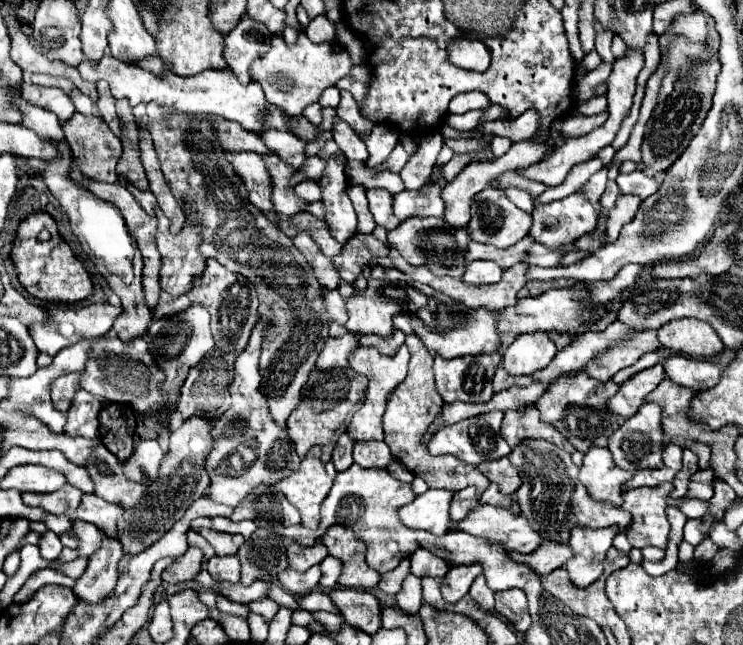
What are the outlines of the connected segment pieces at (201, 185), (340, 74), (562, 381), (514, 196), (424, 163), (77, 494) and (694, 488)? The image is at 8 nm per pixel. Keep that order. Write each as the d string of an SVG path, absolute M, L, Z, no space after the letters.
M157 102L147 104L147 116L161 170L175 198L181 206L185 198L197 202L199 222L205 234L201 254L215 258L227 270L243 274L257 286L259 314L271 322L261 352L261 392L269 400L273 418L283 426L291 410L301 402L301 388L309 380L315 360L329 336L323 286L305 256L299 256L301 252L295 248L293 240L247 200L247 188L239 174L233 174L235 168L225 158L215 134L215 124L207 118L159 106Z
M301 34L297 44L291 48L285 46L283 38L275 38L269 54L253 64L251 78L261 82L269 104L277 104L279 108L287 110L287 114L299 116L305 106L317 102L323 90L335 86L351 72L351 68L353 60L341 44L315 44L305 34Z
M573 372L571 376L565 374L565 378L557 378L557 382L551 382L545 394L537 400L537 408L541 412L543 422L551 422L579 452L587 452L593 446L607 448L609 436L621 426L621 418L607 408L607 400L615 396L619 390L619 384L613 380L601 382L591 378L587 372Z
M507 188L505 194L525 212L531 212L533 210L533 198L525 192L525 190L519 190L519 188Z
M431 132L423 136L419 150L409 158L409 162L401 170L401 178L407 190L421 188L431 178L431 168L437 160L441 146L443 146L443 136L439 132Z
M69 484L69 486L65 486L65 490L61 490L61 494L25 492L23 502L25 502L25 506L39 506L49 514L73 514L77 510L77 506L81 504L81 496L83 496L83 492Z
M689 482L689 492L687 498L699 498L699 500L711 500L713 496L713 486L711 484L701 484L701 482Z

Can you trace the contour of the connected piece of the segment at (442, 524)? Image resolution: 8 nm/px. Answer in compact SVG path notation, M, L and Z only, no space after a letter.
M427 490L425 494L417 496L411 504L403 506L399 510L399 518L409 528L421 528L429 530L435 536L441 536L453 524L449 520L449 506L453 496L453 490Z

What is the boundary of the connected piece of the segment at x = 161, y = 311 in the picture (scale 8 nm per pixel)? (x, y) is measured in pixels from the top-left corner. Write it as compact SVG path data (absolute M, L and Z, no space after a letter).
M161 292L157 310L153 310L153 318L161 318L161 316L169 316L175 312L181 312L189 306L189 294L181 294L181 298L171 298L167 292Z

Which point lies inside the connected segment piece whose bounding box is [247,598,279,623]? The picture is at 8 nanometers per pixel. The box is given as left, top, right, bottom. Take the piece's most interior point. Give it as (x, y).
(267, 608)

